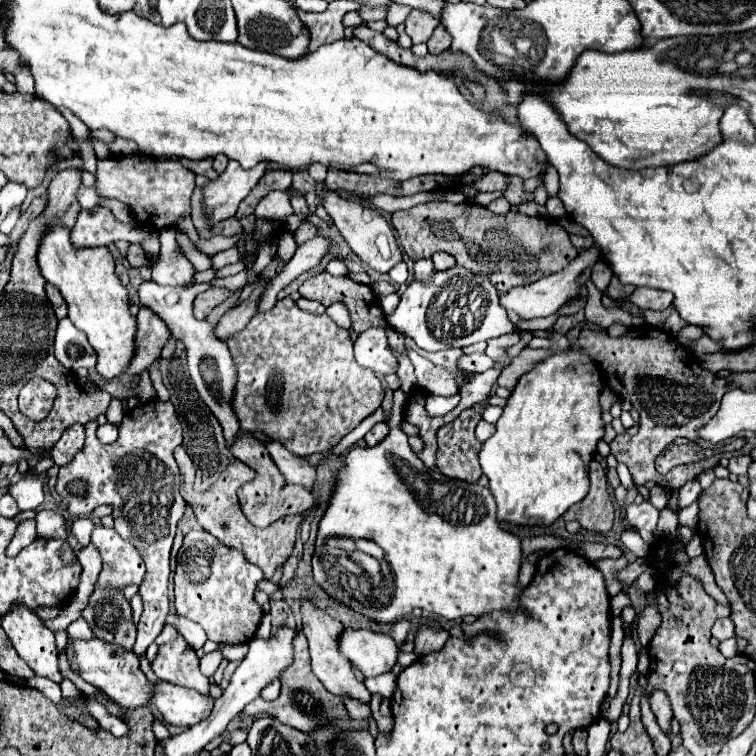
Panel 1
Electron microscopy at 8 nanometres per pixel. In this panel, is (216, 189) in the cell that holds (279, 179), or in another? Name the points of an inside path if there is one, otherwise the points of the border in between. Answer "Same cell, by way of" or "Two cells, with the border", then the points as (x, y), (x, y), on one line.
Two cells, with the border (235, 217), (236, 212), (239, 211), (239, 205), (252, 191), (252, 188), (256, 187), (260, 178), (271, 165)

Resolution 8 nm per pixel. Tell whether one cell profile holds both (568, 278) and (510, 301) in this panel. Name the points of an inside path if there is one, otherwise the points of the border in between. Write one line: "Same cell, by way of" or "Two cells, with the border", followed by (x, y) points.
Same cell, by way of (539, 302)

